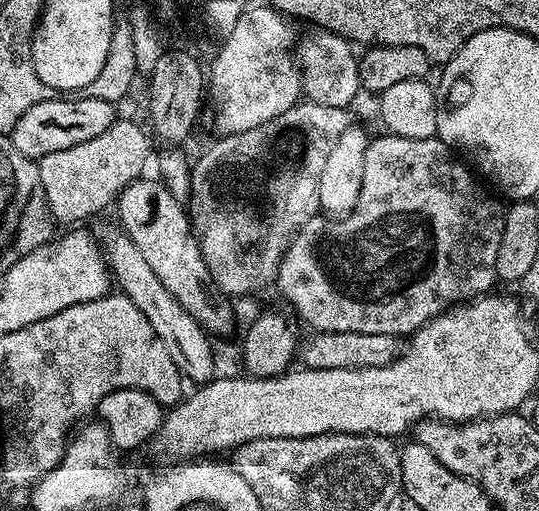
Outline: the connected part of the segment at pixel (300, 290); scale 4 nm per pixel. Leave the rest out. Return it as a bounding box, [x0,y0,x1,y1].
[274,135,505,338]

